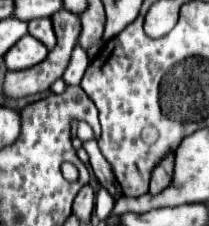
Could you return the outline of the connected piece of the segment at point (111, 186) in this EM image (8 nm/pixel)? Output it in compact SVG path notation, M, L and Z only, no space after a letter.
M90 140L90 142L84 142L84 150L88 152L90 156L90 164L92 164L92 170L98 178L98 182L110 192L110 196L114 200L118 200L122 196L122 190L120 190L120 184L116 182L116 176L112 174L112 166L108 166L108 160L102 156L96 140Z

